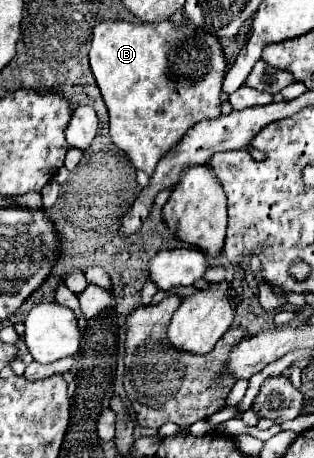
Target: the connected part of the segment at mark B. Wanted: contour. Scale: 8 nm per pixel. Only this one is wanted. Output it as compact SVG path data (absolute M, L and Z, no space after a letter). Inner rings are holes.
M101 22L93 30L93 42L89 52L89 62L97 86L103 94L105 106L109 110L109 132L111 140L121 148L137 170L153 176L157 162L201 120L221 116L221 80L227 72L223 52L217 38L205 34L203 30L193 30L193 26L183 24L179 28L171 22L153 24L131 24L131 22Z

